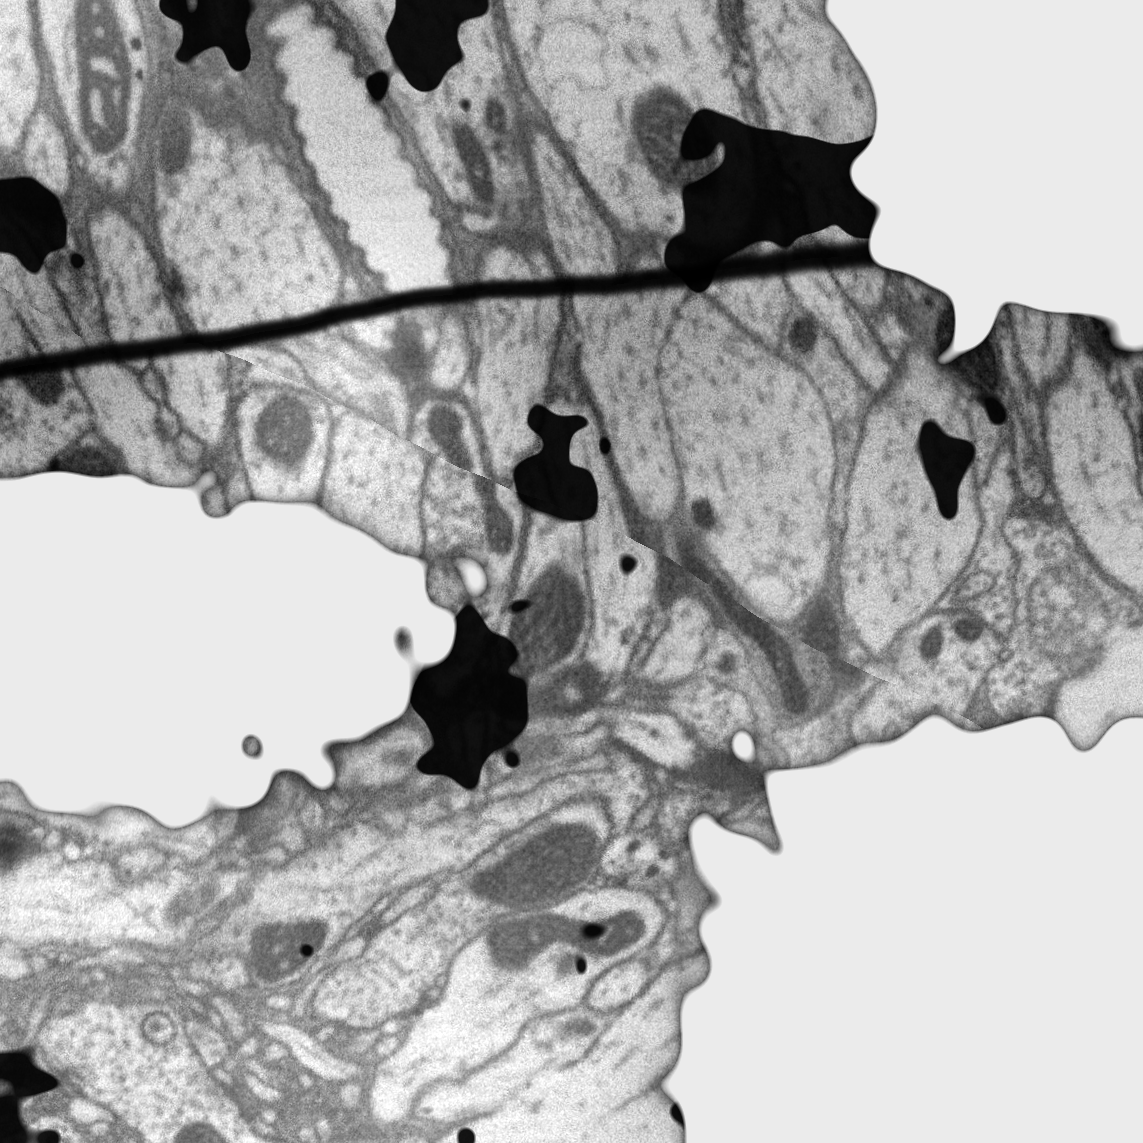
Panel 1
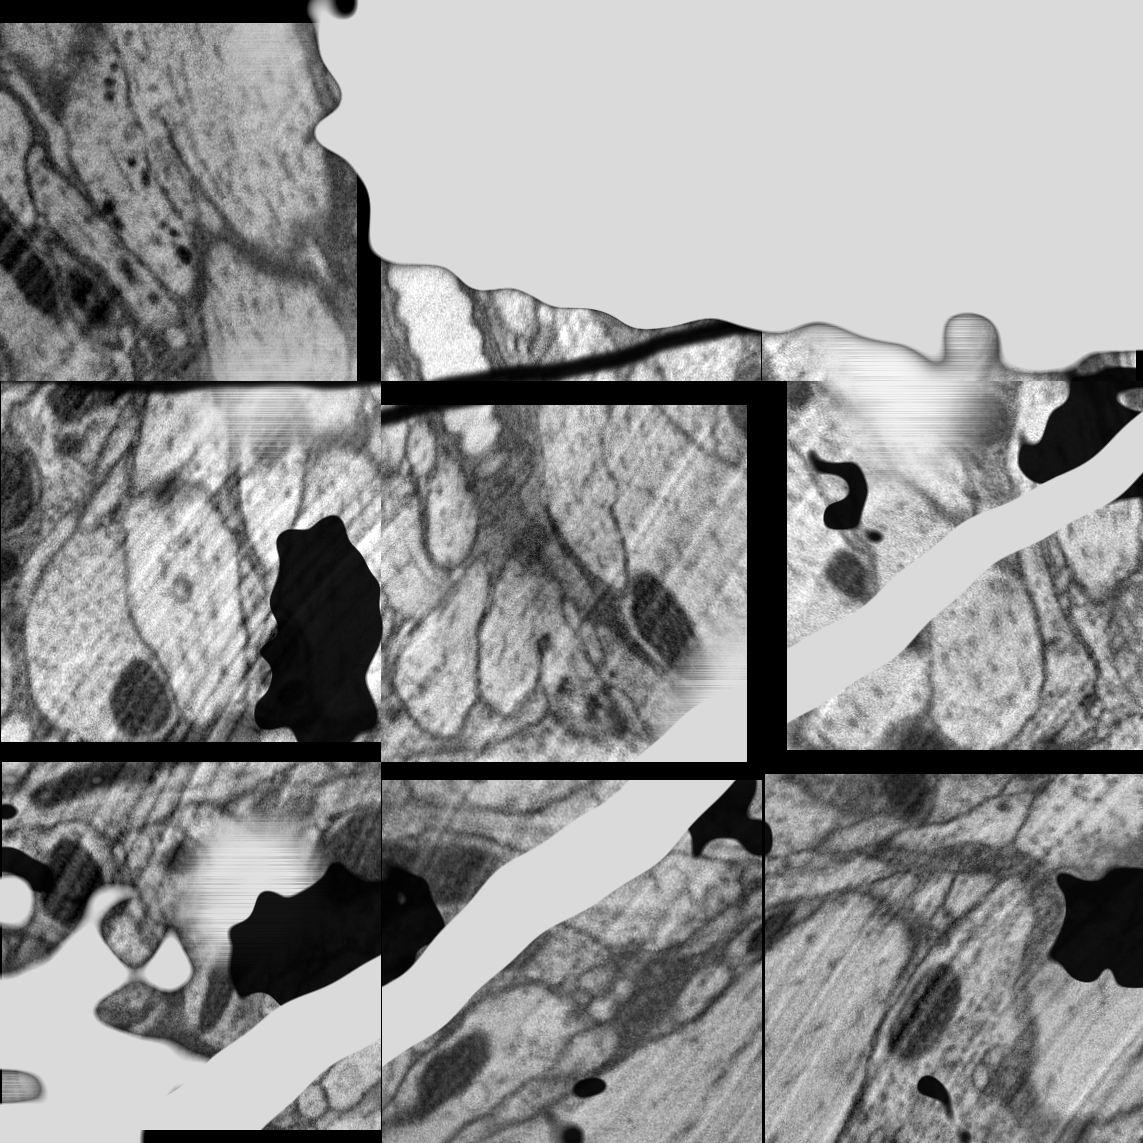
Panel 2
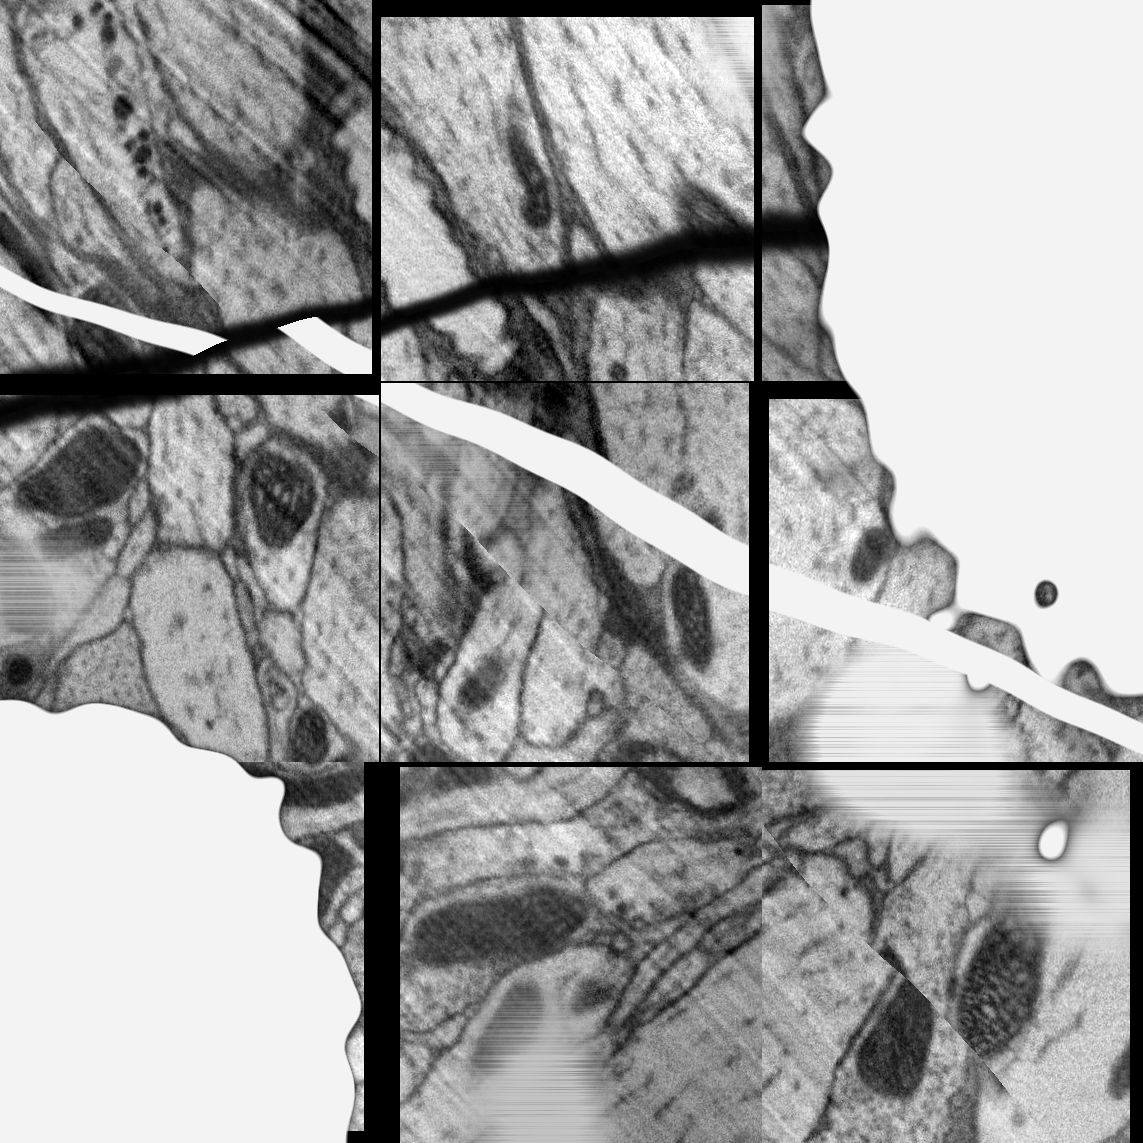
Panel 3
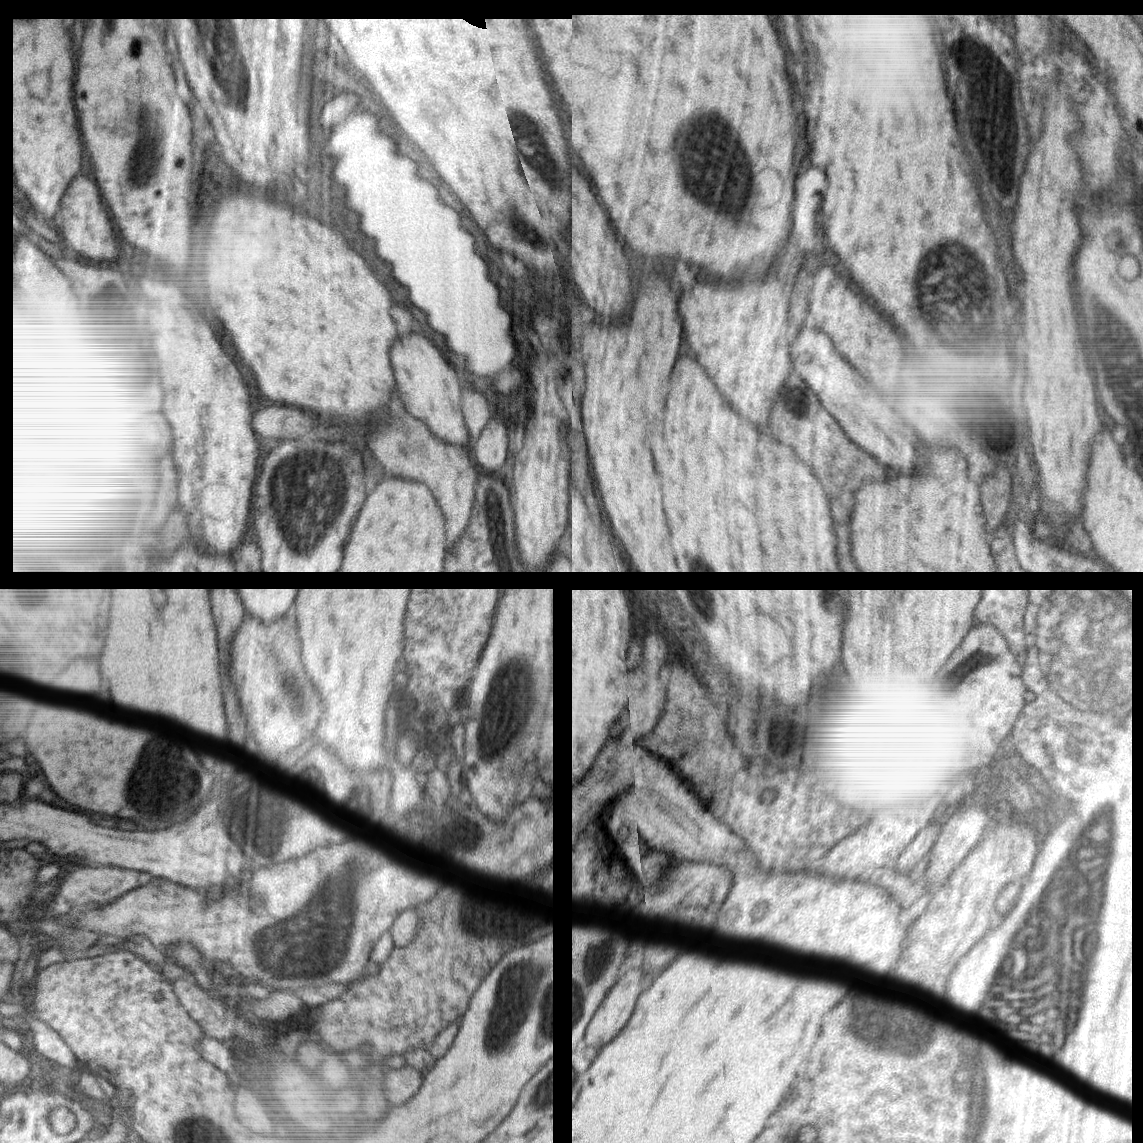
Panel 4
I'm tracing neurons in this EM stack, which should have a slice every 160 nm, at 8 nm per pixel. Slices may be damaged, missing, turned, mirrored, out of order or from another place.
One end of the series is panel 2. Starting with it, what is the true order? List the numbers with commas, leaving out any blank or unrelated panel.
2, 3, 4, 1

